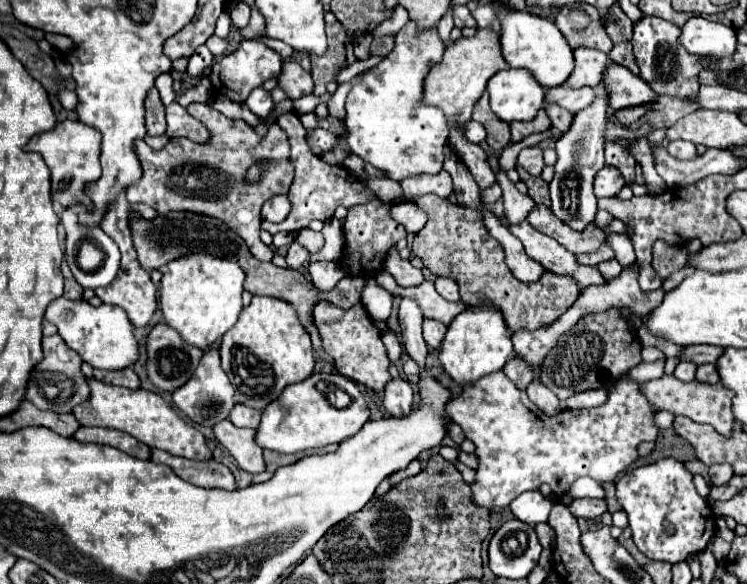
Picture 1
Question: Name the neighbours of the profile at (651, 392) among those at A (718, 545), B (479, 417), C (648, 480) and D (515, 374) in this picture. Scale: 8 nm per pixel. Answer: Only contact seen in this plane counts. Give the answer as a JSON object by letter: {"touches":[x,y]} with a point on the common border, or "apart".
{"A":"apart","B":{"touches":[645,398]},"C":"apart","D":"apart"}

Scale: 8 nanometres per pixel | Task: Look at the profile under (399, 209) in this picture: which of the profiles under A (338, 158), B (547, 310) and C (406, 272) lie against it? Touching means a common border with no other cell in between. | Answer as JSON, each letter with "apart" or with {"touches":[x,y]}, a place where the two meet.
{"A":"apart","B":{"touches":[426,217]},"C":"apart"}

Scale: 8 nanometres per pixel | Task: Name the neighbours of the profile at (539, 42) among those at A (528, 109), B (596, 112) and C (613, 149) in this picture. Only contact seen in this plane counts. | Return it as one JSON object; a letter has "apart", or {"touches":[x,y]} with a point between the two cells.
{"A":{"touches":[531,74]},"B":"apart","C":"apart"}

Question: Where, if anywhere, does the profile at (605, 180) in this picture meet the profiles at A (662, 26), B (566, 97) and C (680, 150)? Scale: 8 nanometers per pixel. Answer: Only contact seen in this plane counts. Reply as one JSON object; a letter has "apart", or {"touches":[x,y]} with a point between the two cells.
{"A":"apart","B":"apart","C":"apart"}

